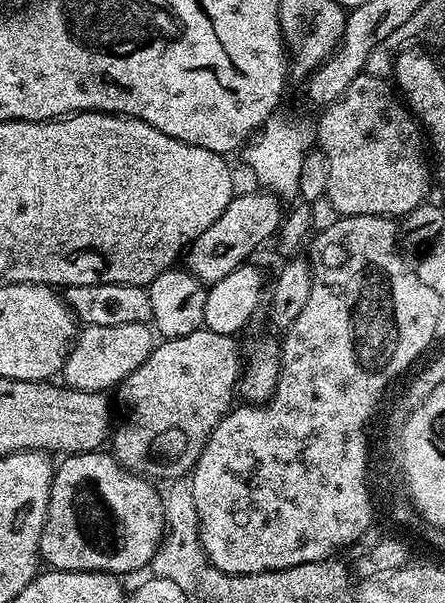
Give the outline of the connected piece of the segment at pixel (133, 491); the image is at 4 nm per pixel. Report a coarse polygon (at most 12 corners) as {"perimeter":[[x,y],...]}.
{"perimeter":[[104,449],[55,464],[40,558],[125,577],[164,499]]}

